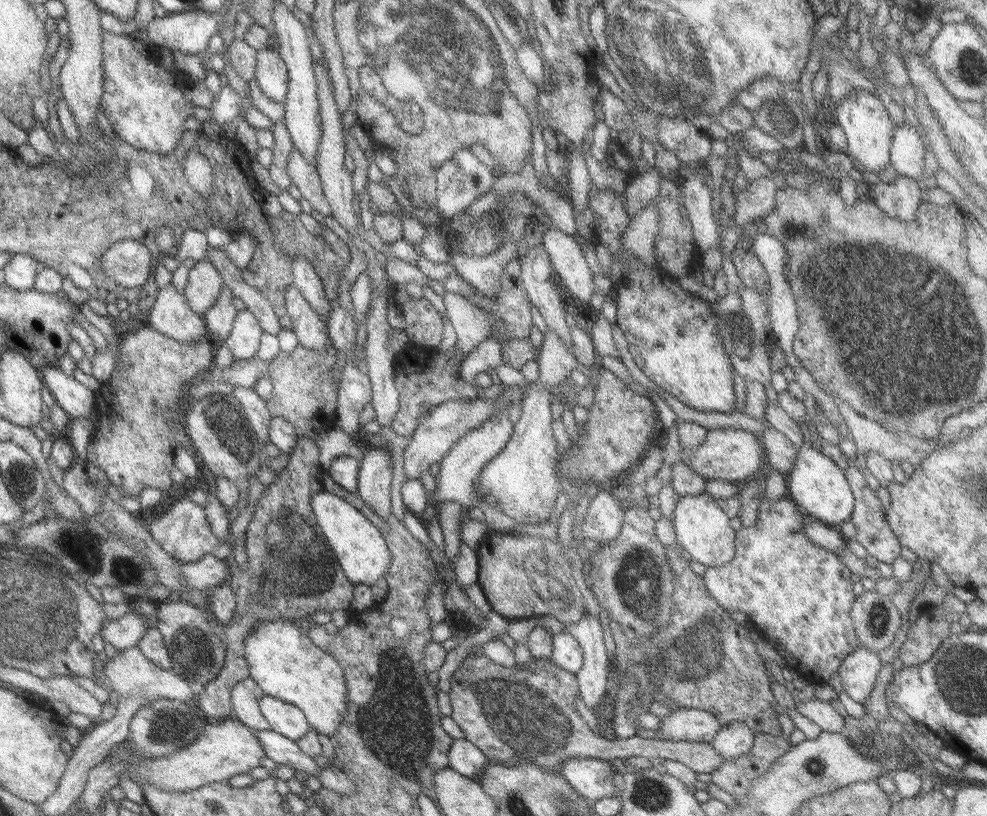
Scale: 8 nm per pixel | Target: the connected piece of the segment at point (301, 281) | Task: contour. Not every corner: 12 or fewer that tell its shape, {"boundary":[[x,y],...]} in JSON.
{"boundary":[[299,255],[290,263],[292,286],[326,323],[331,310],[315,269]]}

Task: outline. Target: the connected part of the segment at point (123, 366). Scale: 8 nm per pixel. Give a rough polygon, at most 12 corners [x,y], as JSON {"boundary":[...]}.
{"boundary":[[125,331],[87,461],[119,494],[169,488],[213,340]]}

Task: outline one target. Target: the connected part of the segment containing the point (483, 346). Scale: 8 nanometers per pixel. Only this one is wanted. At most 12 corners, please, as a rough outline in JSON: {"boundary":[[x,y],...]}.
{"boundary":[[484,339],[462,360],[459,378],[472,386],[476,398],[491,392],[475,384],[477,373],[501,365],[500,344]]}

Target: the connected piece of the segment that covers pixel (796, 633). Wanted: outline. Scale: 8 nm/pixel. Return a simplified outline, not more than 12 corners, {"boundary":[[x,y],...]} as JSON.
{"boundary":[[759,498],[705,590],[811,684],[859,646],[855,578]]}

